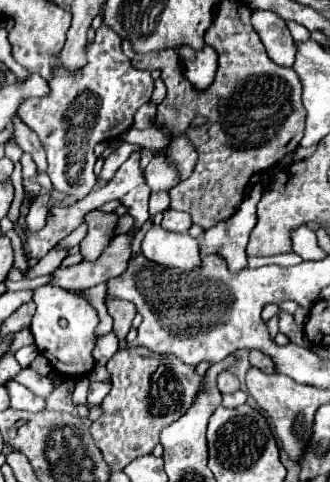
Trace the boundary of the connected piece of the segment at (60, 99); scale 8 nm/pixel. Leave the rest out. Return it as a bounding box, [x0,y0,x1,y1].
[17,26,153,200]

